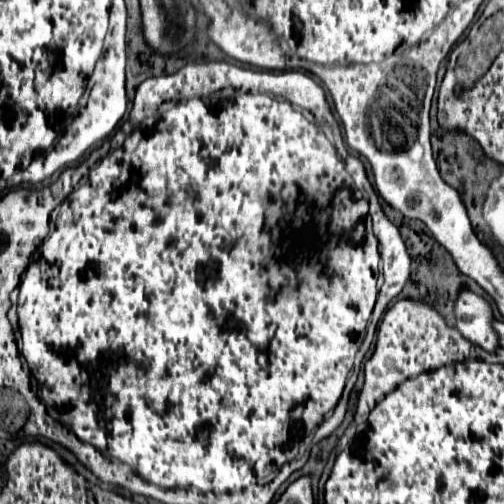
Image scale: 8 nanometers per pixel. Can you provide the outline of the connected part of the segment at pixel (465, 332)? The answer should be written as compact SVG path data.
M464 288L454 302L454 318L454 328L466 340L488 352L498 348L496 334L492 334L492 326L488 326L488 322L492 322L492 308L482 296Z

